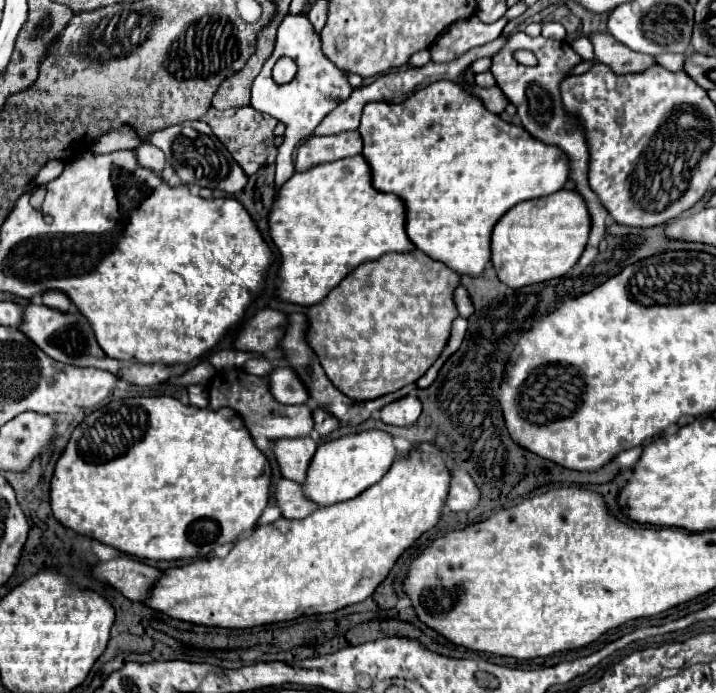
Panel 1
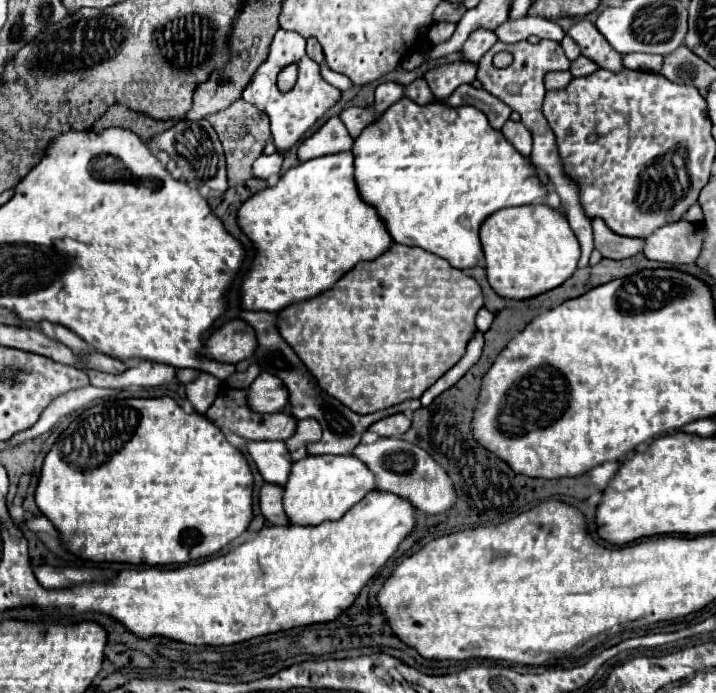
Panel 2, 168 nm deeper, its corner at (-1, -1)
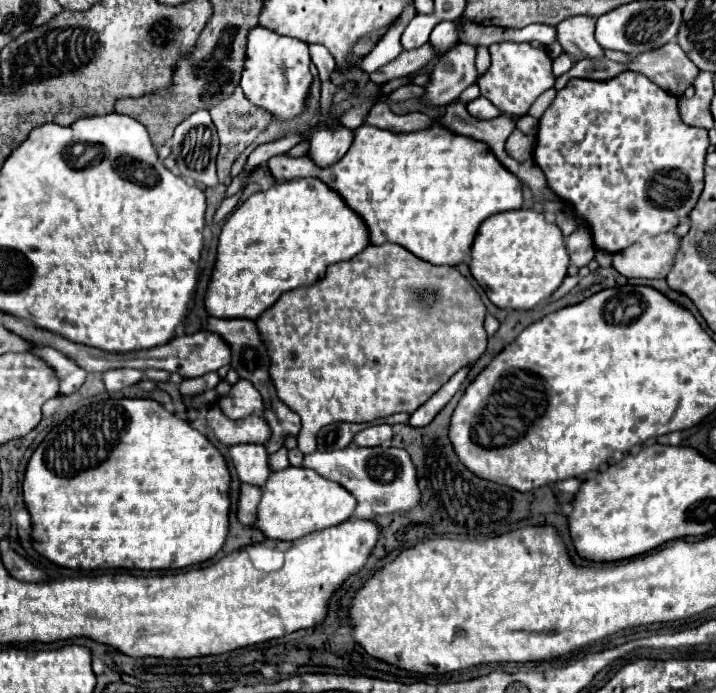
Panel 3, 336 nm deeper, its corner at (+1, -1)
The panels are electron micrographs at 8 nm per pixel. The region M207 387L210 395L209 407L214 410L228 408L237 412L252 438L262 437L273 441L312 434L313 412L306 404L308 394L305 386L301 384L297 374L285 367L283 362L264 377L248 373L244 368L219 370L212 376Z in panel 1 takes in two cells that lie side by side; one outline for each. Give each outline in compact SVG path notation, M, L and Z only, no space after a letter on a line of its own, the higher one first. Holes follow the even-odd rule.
M283 362L276 366L269 374L266 374L269 391L273 399L283 405L302 405L308 401L305 386L301 384L297 374L285 367Z
M244 368L219 370L212 376L207 387L210 395L209 407L214 410L228 408L237 412L252 438L262 437L273 441L284 437L304 437L312 434L313 412L309 409L308 404L283 405L278 403L269 391L266 376L253 375L244 371Z

